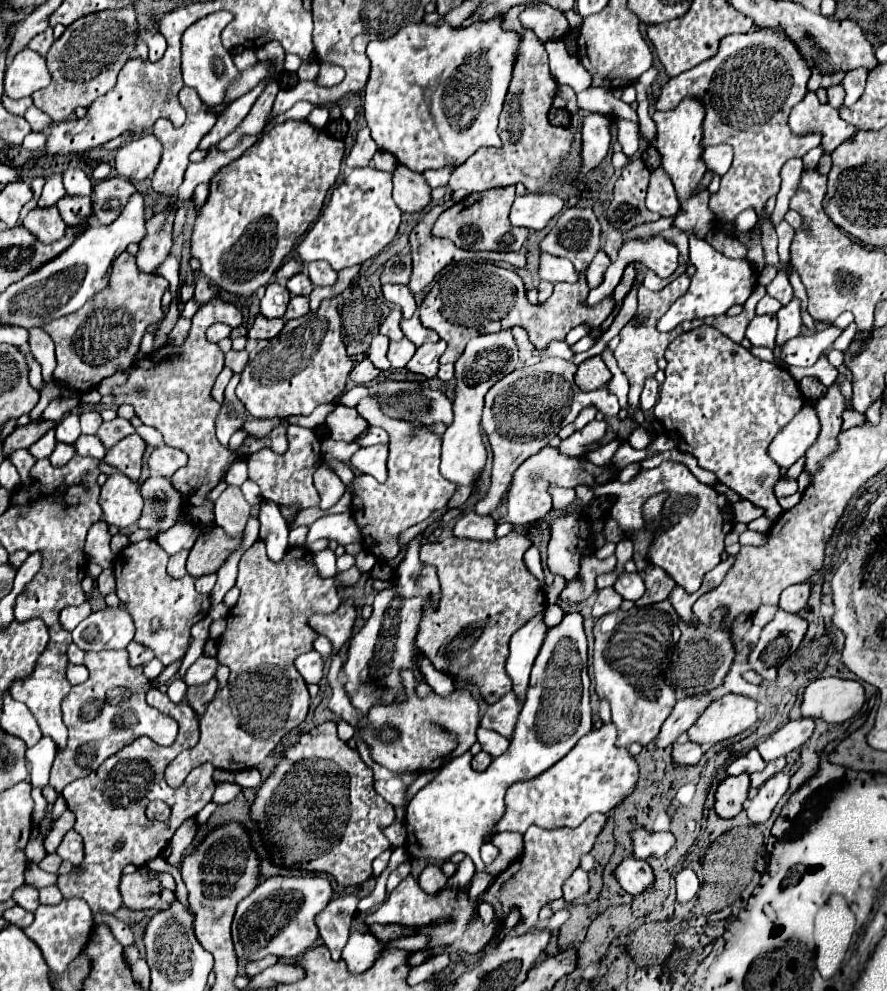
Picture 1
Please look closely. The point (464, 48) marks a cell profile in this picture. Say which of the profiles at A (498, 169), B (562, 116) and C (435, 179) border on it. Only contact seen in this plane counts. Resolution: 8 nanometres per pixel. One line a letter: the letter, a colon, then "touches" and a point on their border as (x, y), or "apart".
A: touches (502, 108)
B: apart
C: touches (438, 168)

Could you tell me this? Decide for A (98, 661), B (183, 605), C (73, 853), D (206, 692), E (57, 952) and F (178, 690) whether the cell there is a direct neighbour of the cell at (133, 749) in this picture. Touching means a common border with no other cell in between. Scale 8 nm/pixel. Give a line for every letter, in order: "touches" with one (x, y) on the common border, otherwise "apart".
A: touches (135, 739)
B: apart
C: touches (83, 845)
D: touches (192, 709)
E: touches (83, 900)
F: touches (172, 701)

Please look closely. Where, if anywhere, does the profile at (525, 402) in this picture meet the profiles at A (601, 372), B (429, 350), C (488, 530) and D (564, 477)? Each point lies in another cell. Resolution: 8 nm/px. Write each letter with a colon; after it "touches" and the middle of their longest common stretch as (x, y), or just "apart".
A: touches (580, 388)
B: apart
C: touches (482, 515)
D: touches (521, 463)

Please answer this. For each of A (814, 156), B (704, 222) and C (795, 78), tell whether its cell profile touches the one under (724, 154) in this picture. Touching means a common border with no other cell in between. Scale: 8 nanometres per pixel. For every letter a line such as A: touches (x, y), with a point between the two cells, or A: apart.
A: apart
B: touches (702, 160)
C: touches (732, 153)

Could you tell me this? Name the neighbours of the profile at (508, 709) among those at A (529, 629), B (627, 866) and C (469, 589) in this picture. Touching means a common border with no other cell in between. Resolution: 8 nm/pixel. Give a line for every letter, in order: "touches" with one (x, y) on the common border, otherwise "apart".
A: touches (516, 697)
B: apart
C: touches (500, 698)

